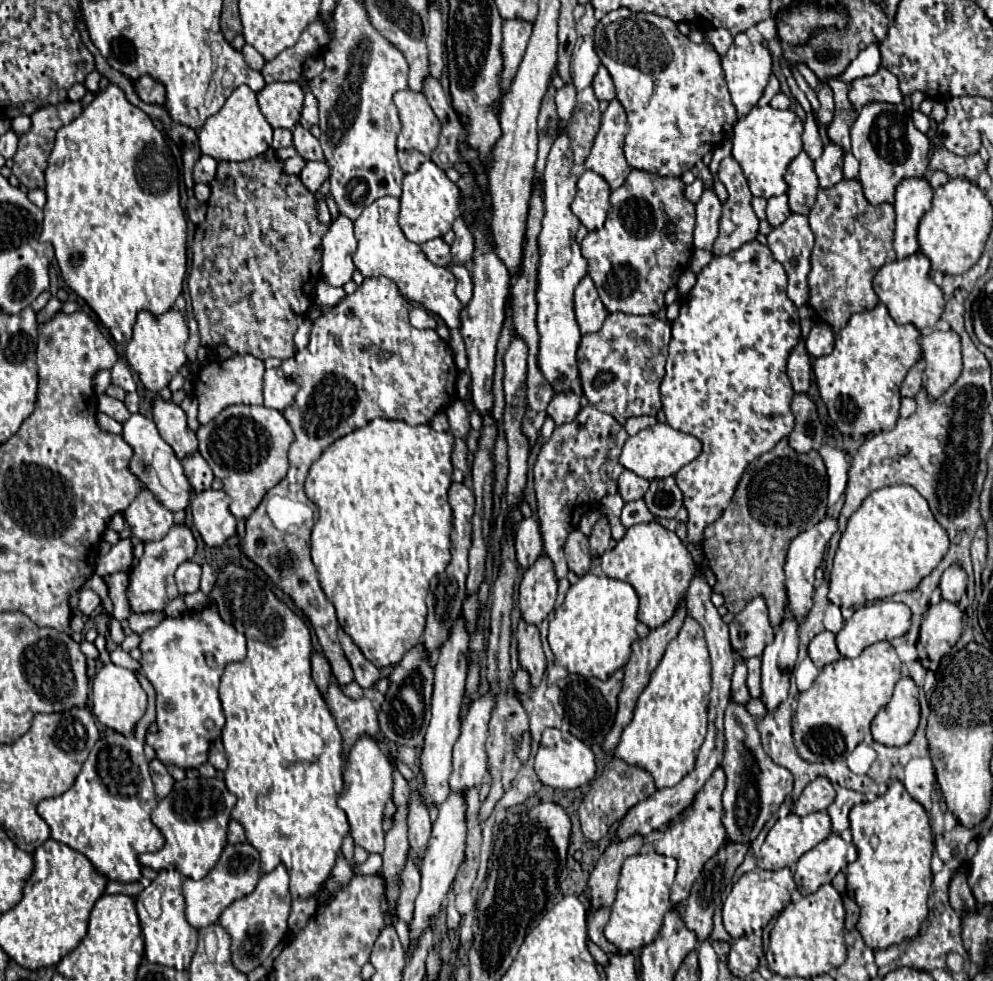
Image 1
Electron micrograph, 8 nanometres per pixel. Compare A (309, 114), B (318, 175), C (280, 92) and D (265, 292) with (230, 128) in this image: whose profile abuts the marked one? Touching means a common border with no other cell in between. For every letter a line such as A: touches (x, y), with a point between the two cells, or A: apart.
A: apart
B: apart
C: touches (262, 112)
D: touches (245, 159)

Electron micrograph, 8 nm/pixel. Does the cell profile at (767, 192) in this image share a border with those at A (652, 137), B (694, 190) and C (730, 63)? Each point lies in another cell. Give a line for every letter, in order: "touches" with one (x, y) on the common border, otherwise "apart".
A: touches (733, 127)
B: apart
C: touches (747, 113)

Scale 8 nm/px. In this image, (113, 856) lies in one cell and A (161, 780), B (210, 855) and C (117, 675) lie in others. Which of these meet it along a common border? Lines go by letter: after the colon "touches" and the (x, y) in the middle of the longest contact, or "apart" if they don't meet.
A: touches (152, 782)
B: touches (159, 830)
C: touches (118, 732)

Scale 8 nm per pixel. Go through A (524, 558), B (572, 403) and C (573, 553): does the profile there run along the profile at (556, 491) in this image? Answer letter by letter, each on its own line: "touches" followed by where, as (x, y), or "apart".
A: touches (540, 533)
B: touches (572, 420)
C: touches (563, 550)

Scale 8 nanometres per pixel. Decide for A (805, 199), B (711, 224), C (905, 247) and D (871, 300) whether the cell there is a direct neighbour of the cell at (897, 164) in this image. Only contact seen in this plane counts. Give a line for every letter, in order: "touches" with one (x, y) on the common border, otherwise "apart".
A: apart
B: apart
C: touches (902, 181)
D: touches (868, 200)

